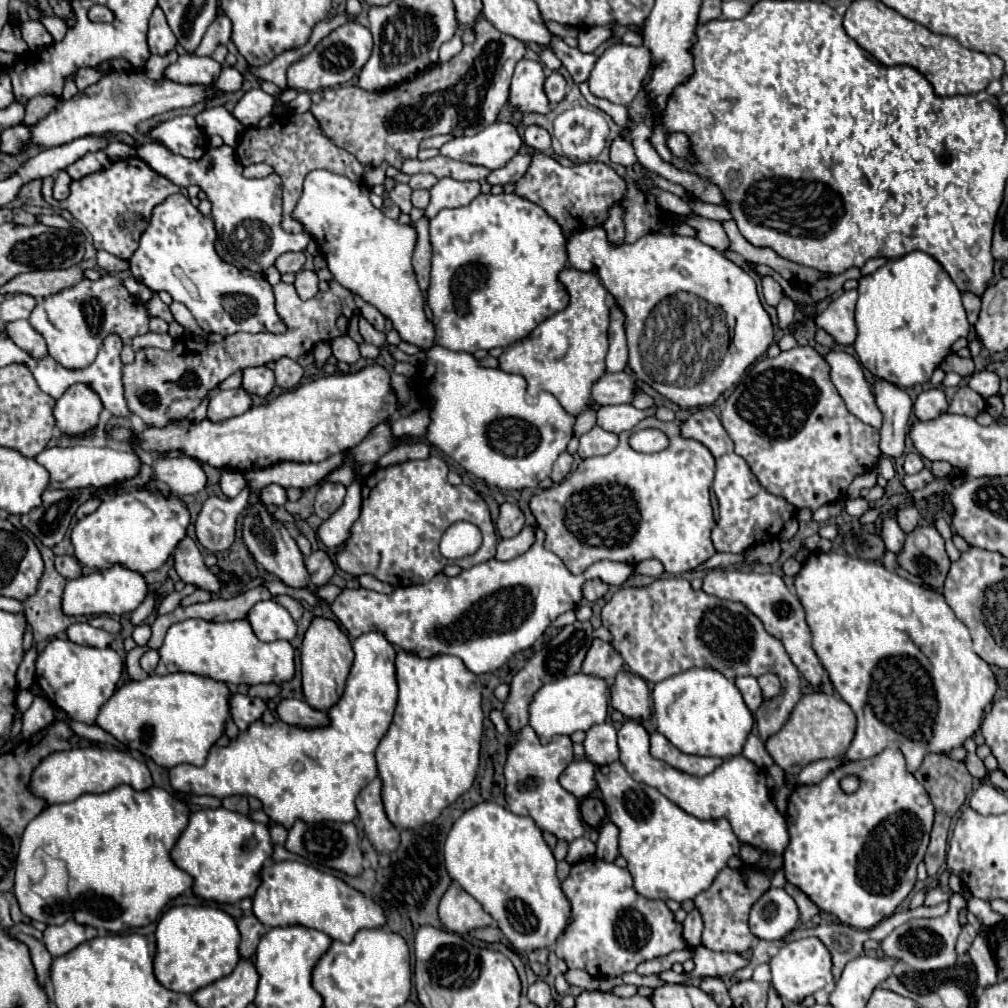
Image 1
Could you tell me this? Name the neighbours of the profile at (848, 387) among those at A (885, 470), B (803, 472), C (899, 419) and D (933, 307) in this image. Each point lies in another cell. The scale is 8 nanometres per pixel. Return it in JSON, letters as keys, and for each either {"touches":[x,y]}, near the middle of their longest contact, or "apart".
{"A":"apart","B":{"touches":[843,399]},"C":{"touches":[877,406]},"D":{"touches":[860,363]}}

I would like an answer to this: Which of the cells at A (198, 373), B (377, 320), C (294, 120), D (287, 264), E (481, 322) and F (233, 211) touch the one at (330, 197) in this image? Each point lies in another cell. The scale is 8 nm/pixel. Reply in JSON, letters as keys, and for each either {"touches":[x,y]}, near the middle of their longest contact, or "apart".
{"A":{"touches":[343,286]},"B":{"touches":[371,305]},"C":{"touches":[302,189]},"D":"apart","E":{"touches":[434,332]},"F":{"touches":[309,234]}}

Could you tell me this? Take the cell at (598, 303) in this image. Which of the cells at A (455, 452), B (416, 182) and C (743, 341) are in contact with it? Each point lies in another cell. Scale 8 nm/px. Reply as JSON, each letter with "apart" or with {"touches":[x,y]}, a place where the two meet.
{"A":{"touches":[539,392]},"B":"apart","C":{"touches":[596,274]}}

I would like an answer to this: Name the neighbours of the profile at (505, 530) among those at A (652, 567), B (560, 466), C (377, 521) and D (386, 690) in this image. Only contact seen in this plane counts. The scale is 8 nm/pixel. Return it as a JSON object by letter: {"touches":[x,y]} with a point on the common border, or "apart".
{"A":"apart","B":"apart","C":{"touches":[496,531]},"D":"apart"}

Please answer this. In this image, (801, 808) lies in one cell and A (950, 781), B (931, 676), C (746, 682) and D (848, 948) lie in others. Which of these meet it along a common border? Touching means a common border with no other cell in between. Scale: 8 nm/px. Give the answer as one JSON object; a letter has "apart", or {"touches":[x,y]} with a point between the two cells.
{"A":{"touches":[920,783]},"B":{"touches":[881,752]},"C":"apart","D":{"touches":[850,925]}}

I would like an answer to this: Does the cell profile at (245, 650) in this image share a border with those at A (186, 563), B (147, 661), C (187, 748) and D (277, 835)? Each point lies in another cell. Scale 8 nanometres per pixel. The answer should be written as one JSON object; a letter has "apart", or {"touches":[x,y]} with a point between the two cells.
{"A":"apart","B":{"touches":[158,661]},"C":{"touches":[197,675]},"D":"apart"}

